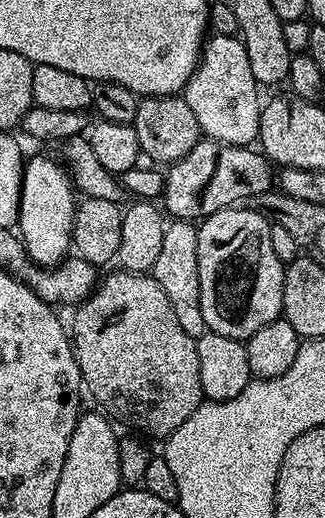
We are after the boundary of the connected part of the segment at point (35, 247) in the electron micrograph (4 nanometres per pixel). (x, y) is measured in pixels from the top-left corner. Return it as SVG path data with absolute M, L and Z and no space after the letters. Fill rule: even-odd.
M34 157L25 162L22 170L22 194L18 208L17 232L22 244L36 265L61 265L72 249L76 190L74 182L61 160Z

